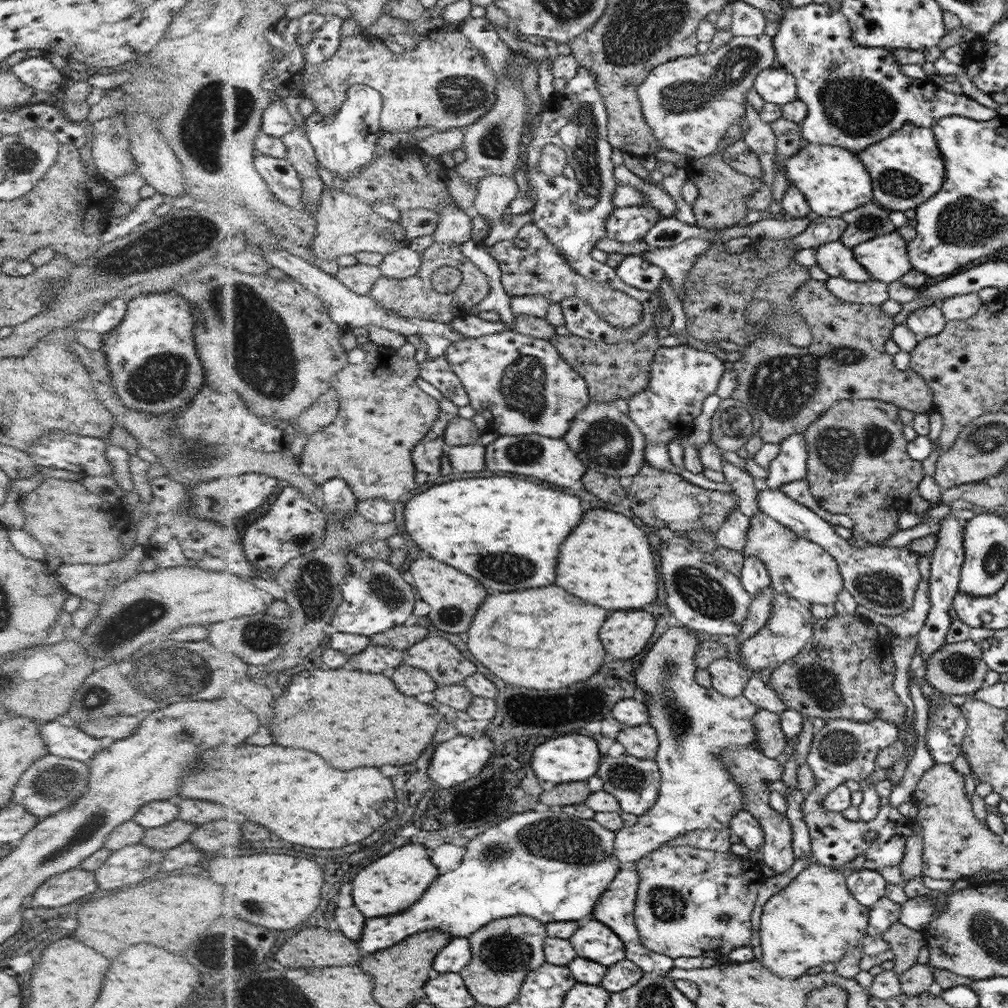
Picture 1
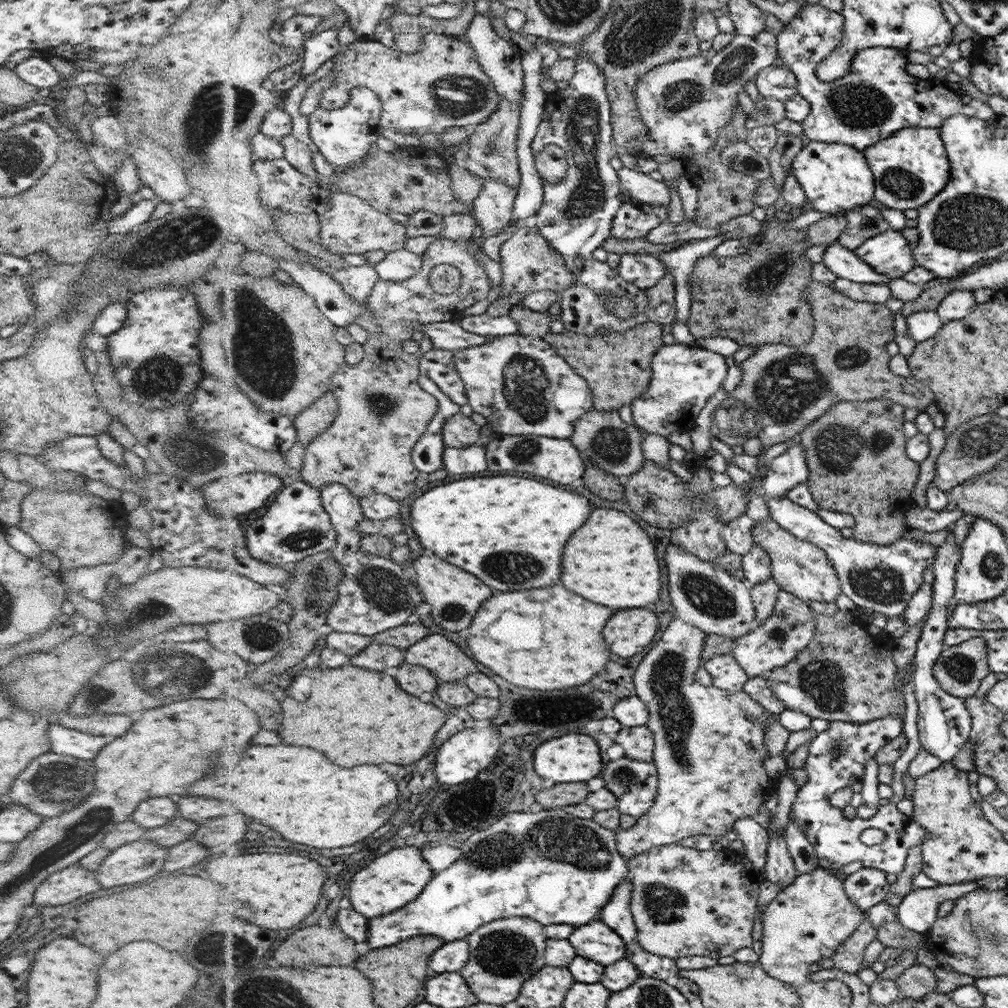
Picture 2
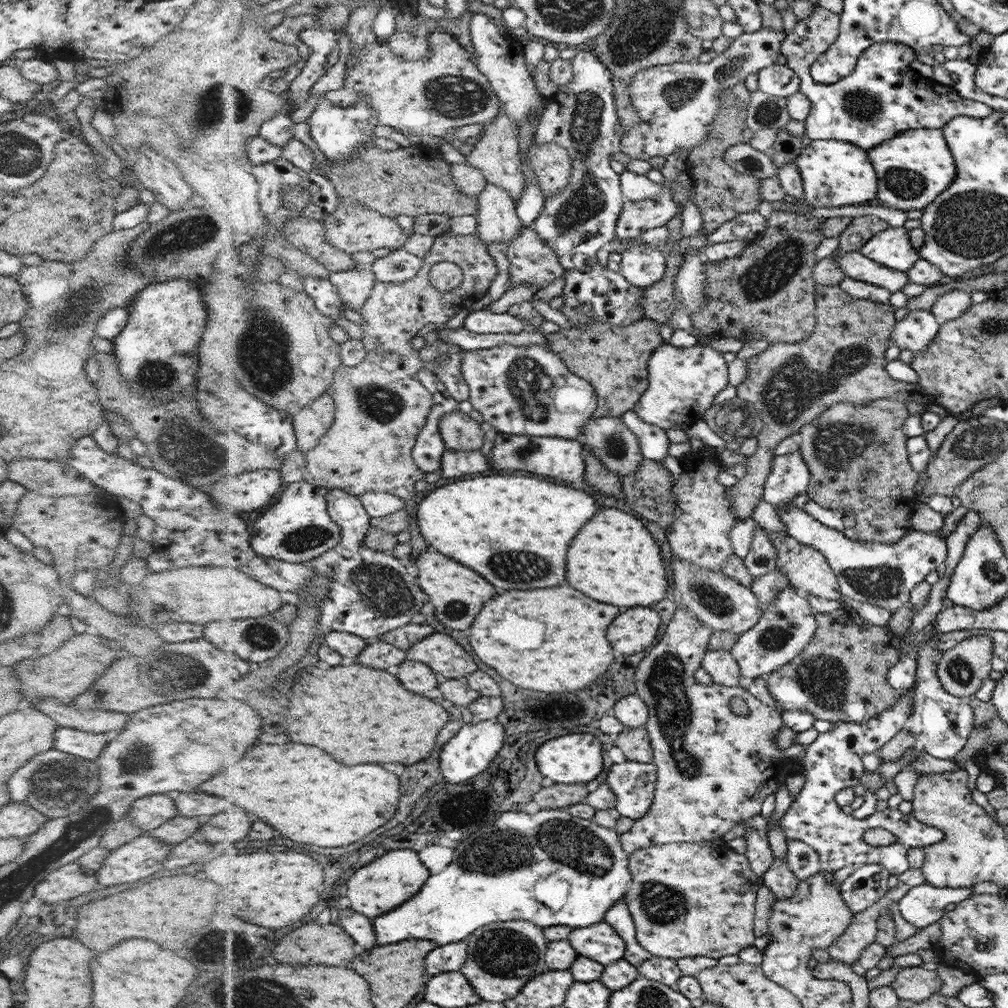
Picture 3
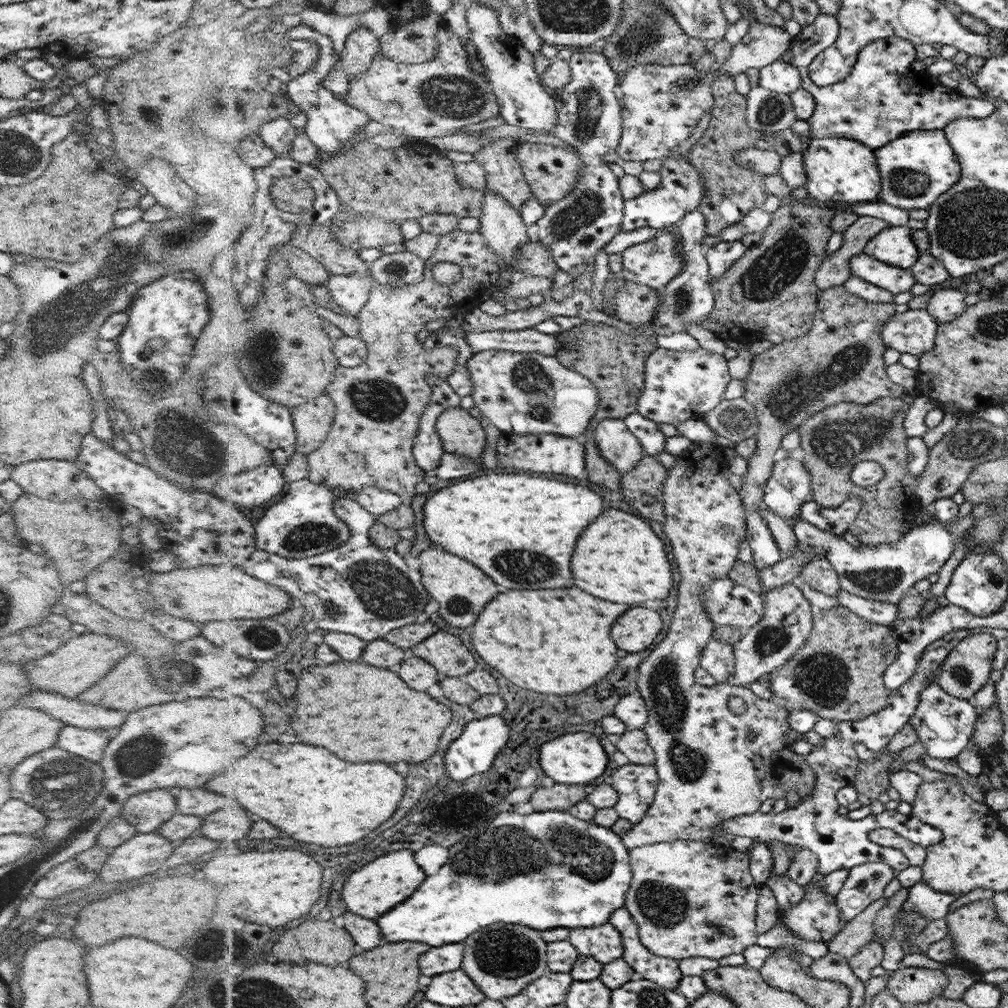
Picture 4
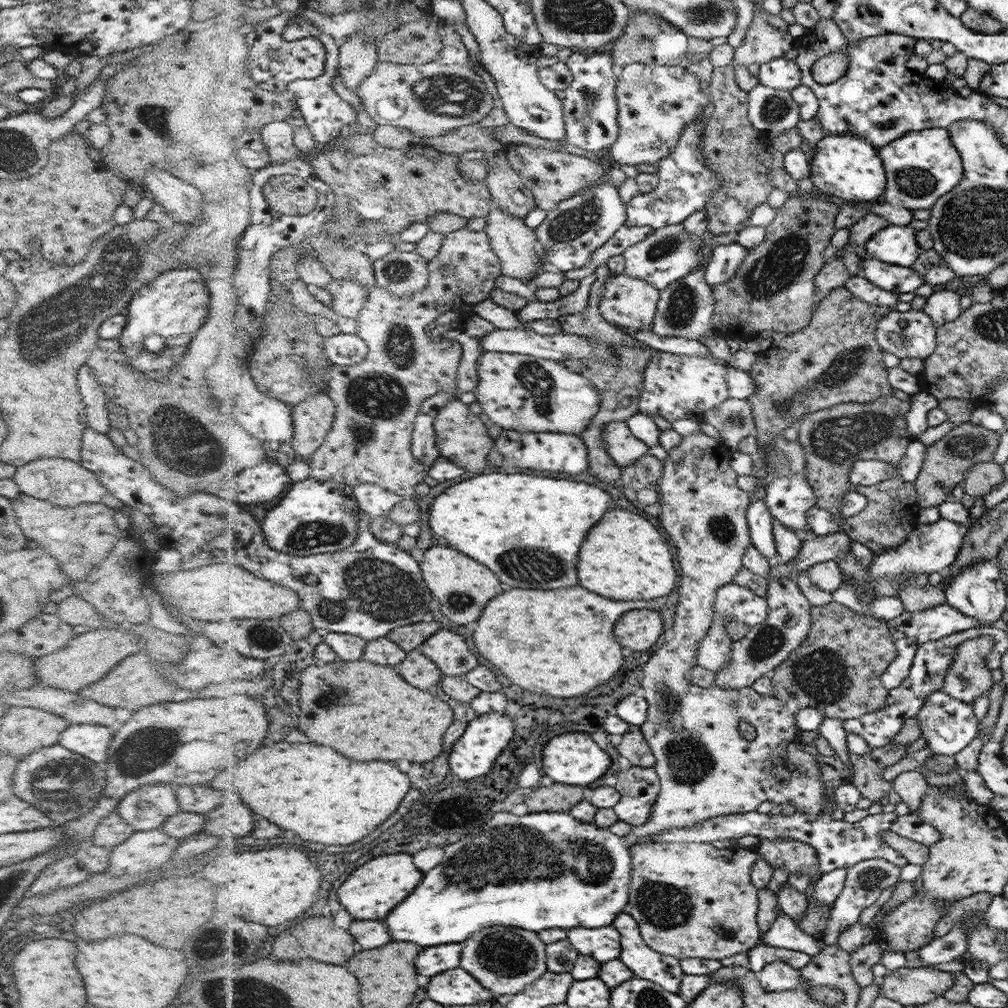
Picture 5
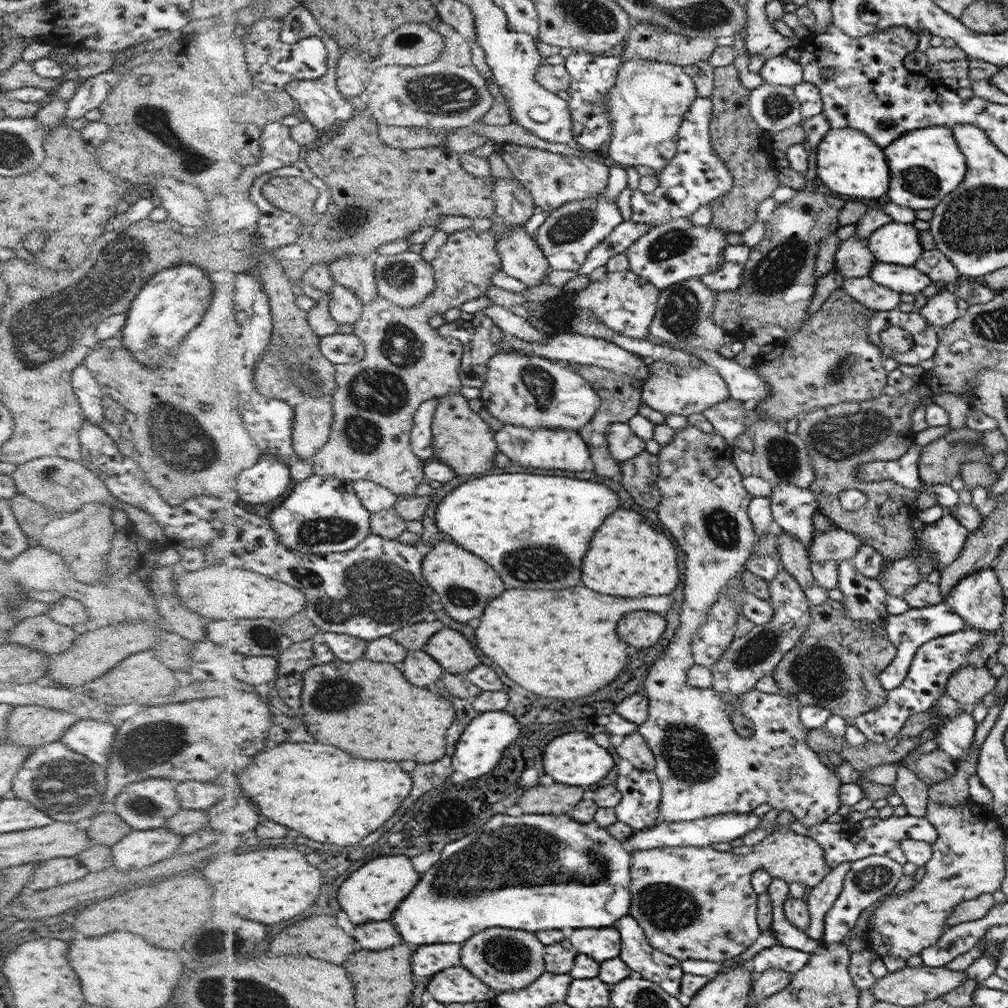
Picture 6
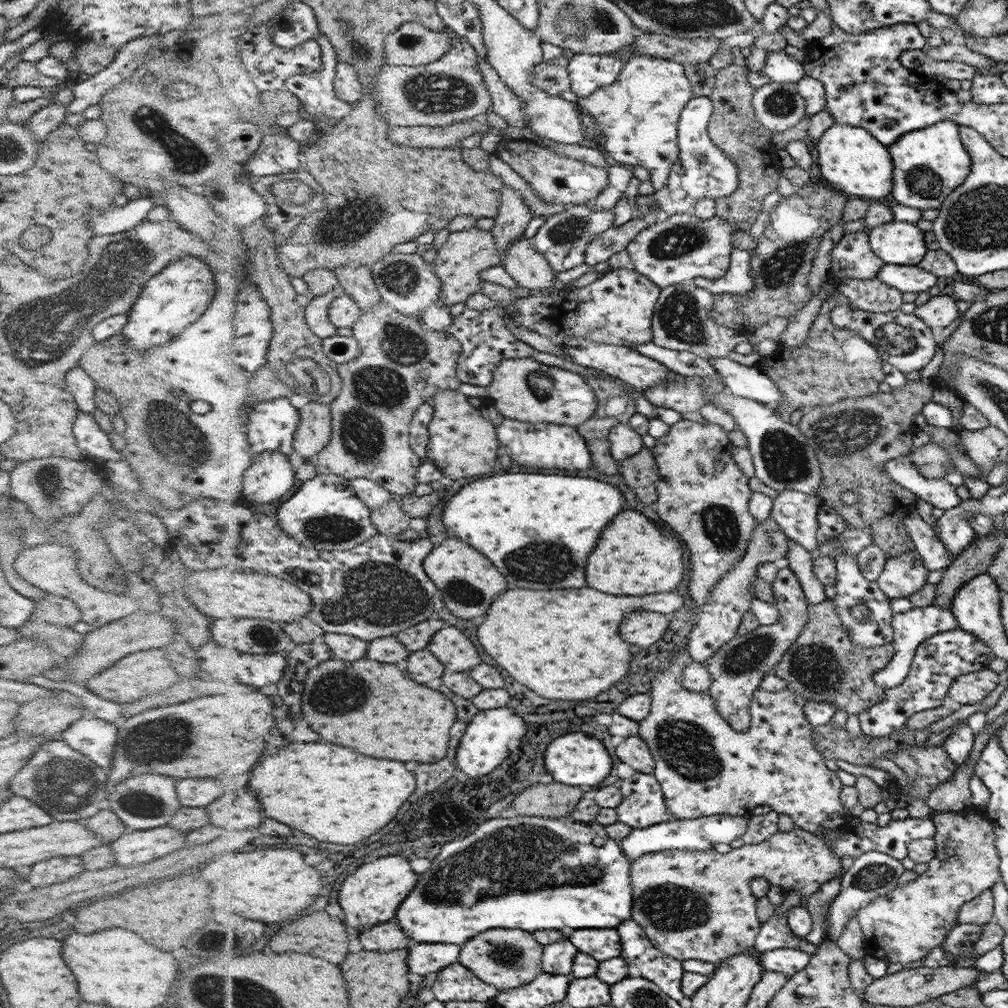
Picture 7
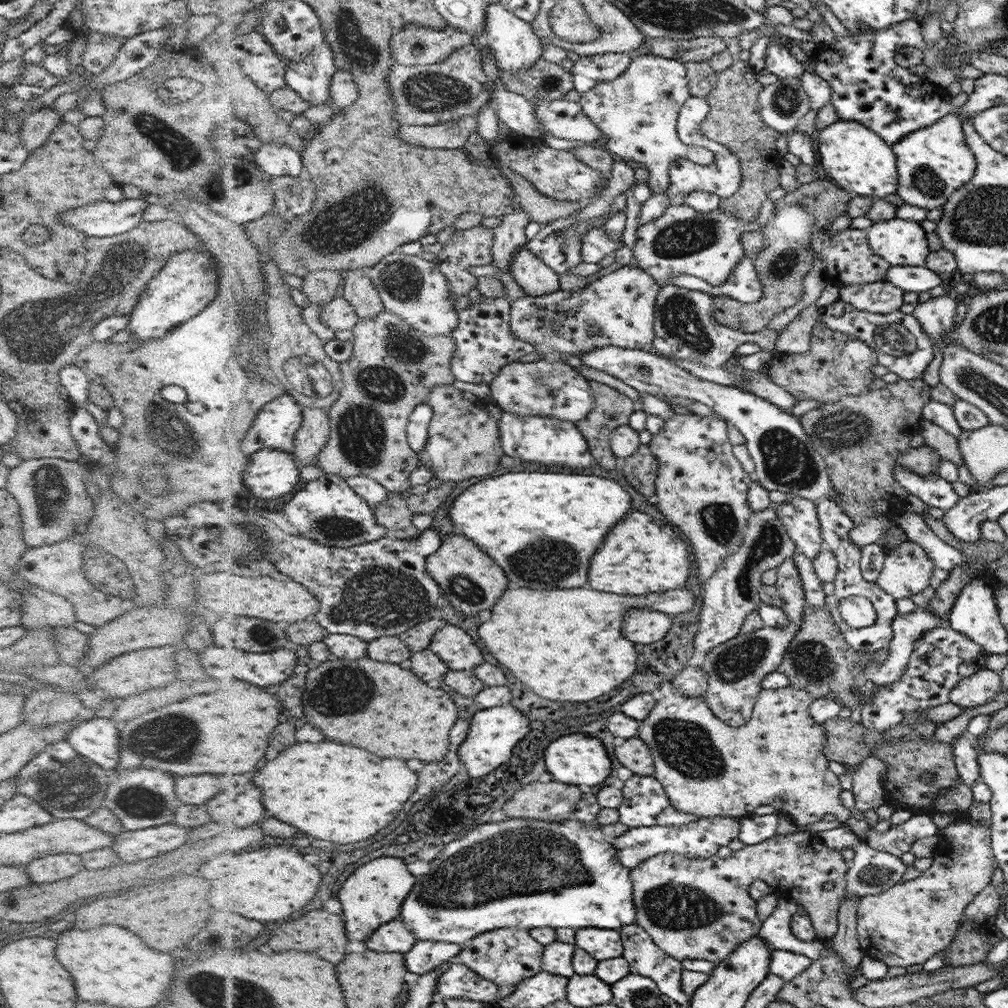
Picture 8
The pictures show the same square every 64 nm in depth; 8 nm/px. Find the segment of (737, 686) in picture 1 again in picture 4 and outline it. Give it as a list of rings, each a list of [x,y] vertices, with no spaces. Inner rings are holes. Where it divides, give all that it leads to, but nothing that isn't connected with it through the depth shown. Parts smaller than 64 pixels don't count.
[[[712,639],[703,649],[699,662],[700,667],[708,671],[717,683],[728,682],[728,677],[734,673],[736,667],[733,646],[728,642]]]

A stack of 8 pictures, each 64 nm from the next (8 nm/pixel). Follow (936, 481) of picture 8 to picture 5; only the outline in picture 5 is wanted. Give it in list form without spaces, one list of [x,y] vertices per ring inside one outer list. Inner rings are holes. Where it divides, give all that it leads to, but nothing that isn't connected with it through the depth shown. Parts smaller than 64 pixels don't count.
[[[918,439],[908,445],[908,452],[898,461],[898,465],[876,459],[859,460],[850,473],[852,482],[857,485],[873,485],[877,482],[898,476],[904,482],[914,484],[920,471],[920,463],[926,456],[926,449]]]

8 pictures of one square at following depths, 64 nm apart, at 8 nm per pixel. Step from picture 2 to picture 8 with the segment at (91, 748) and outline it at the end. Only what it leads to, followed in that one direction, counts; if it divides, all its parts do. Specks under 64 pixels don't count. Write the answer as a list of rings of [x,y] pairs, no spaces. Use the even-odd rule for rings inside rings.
[[[98,718],[78,722],[66,740],[82,756],[100,765],[107,773],[118,766],[120,760],[120,725],[112,719]]]

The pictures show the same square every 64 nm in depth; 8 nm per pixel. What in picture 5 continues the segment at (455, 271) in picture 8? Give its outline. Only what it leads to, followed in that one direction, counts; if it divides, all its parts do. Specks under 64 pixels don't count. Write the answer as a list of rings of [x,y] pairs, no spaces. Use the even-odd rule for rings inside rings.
[[[469,228],[447,236],[441,254],[430,262],[430,286],[412,297],[394,295],[388,288],[376,286],[364,310],[357,318],[358,333],[370,349],[368,358],[356,366],[334,365],[331,370],[329,395],[336,401],[337,415],[334,428],[319,452],[309,459],[312,477],[320,481],[336,481],[354,488],[360,484],[379,484],[406,498],[416,496],[416,488],[426,482],[429,468],[414,451],[414,437],[420,410],[424,403],[440,392],[459,393],[459,370],[464,356],[464,343],[450,340],[431,340],[424,328],[430,326],[440,314],[454,310],[460,312],[462,306],[474,306],[489,298],[496,287],[496,277],[501,275],[501,262],[491,248],[490,238],[484,231],[474,232]],[[444,266],[456,266],[456,273],[444,273]]]

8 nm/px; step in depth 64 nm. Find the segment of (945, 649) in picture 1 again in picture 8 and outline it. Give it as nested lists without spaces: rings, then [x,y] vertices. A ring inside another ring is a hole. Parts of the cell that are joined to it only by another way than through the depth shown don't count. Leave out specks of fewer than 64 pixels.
[[[982,669],[974,672],[966,678],[962,678],[952,690],[950,690],[950,702],[961,707],[972,708],[982,706],[1000,692],[1003,686],[1003,678],[997,672],[990,669]]]

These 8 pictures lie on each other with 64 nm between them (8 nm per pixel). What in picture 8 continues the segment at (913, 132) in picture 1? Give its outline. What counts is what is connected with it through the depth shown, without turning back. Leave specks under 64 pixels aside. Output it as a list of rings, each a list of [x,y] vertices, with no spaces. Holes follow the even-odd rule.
[[[946,114],[935,125],[918,130],[892,146],[897,155],[899,190],[904,203],[923,209],[941,208],[952,194],[970,183],[977,159],[967,146],[960,116]]]

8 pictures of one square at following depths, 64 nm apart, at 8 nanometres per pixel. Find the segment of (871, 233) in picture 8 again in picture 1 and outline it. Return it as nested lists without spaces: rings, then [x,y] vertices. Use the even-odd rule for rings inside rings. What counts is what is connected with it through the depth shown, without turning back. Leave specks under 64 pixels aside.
[[[897,230],[864,242],[854,249],[854,253],[872,279],[886,284],[912,269],[908,241]]]

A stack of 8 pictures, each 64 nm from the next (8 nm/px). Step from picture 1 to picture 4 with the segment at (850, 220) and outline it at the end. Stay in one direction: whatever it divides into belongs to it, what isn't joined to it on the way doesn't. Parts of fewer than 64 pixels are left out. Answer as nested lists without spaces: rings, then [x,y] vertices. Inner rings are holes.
[[[859,216],[843,233],[843,244],[839,250],[829,254],[819,263],[819,270],[814,274],[819,292],[834,286],[843,285],[851,277],[849,260],[856,254],[863,253],[867,243],[876,234],[883,233],[889,227],[889,222],[873,216]]]

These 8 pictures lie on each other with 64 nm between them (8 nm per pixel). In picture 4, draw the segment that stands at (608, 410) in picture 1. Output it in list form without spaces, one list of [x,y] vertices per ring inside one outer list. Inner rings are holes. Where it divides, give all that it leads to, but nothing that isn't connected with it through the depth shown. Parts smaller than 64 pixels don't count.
[[[606,418],[594,426],[595,448],[620,474],[636,468],[646,454],[638,438],[628,431],[623,419]]]

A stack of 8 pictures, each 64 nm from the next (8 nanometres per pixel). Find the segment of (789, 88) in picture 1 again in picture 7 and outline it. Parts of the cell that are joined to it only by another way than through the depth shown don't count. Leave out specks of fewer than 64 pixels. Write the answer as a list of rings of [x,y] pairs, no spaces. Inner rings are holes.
[[[772,51],[767,54],[767,61],[760,71],[774,82],[798,82],[805,76],[803,63],[796,61],[786,51]]]

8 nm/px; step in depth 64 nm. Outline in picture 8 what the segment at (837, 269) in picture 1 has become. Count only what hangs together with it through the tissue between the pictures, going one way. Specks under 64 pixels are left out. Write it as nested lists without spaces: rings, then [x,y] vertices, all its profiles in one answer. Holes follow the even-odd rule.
[[[890,266],[886,281],[894,283],[906,292],[932,290],[942,284],[942,278],[936,271],[923,266]]]

